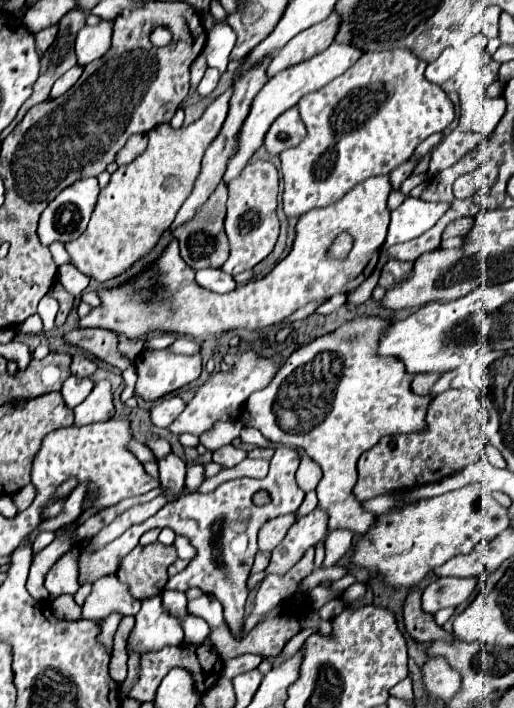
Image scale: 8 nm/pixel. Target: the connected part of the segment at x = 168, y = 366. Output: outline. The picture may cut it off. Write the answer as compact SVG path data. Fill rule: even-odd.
M144 348L136 358L136 394L144 400L160 400L162 396L190 384L202 372L202 356L180 356L164 350Z

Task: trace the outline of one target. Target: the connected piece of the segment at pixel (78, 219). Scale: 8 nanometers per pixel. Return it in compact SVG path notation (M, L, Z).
M84 178L84 180L78 180L76 184L68 186L66 190L62 190L50 204L48 208L42 212L40 216L40 222L38 222L38 236L40 236L40 242L44 246L50 246L52 242L62 242L62 244L68 244L72 240L76 240L88 226L90 222L90 214L92 214L92 208L96 206L96 200L98 200L98 192L100 192L100 186L98 186L98 180L96 178Z

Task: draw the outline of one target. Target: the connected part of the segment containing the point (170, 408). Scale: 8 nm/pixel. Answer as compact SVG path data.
M178 396L162 400L162 402L156 402L152 408L148 408L150 422L156 424L158 428L168 428L172 424L172 420L184 410L184 406L186 404Z

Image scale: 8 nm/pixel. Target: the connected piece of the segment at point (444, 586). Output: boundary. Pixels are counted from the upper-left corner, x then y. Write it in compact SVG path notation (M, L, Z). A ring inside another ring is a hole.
M438 578L422 594L422 610L434 614L448 604L458 606L468 600L468 596L478 586L478 578Z

